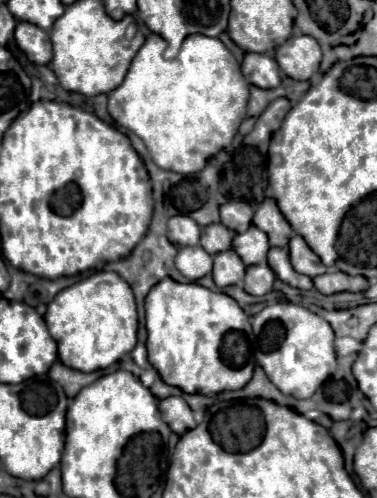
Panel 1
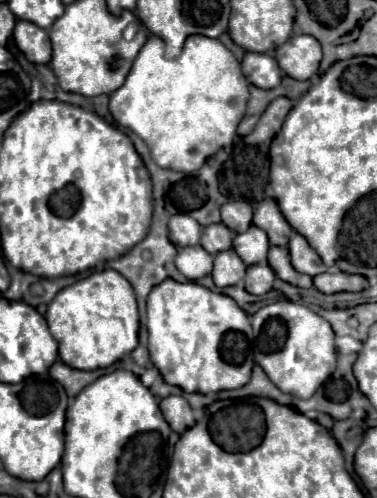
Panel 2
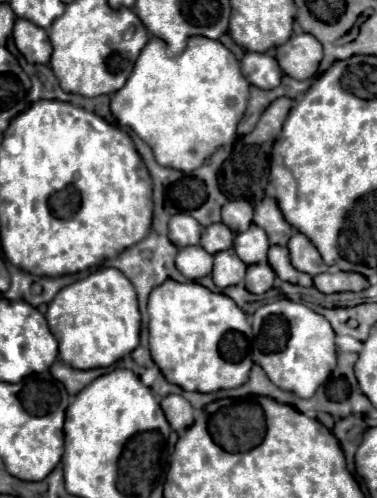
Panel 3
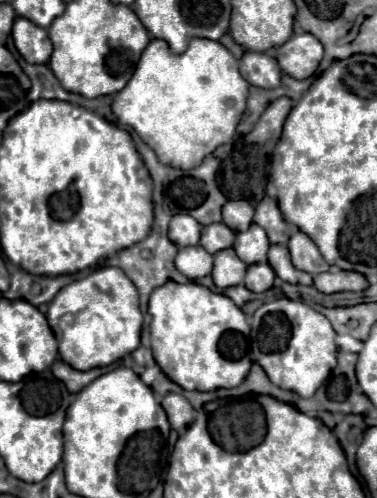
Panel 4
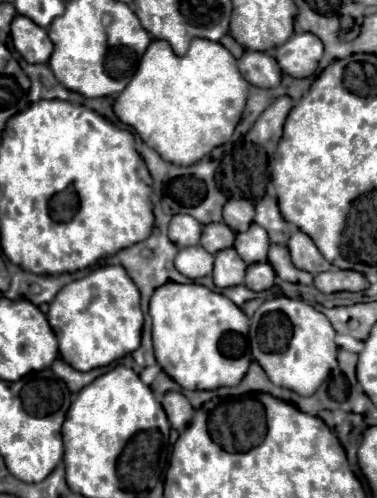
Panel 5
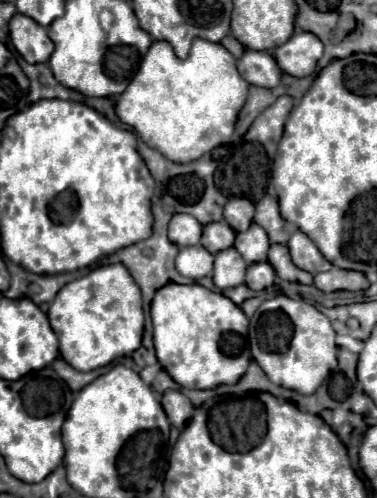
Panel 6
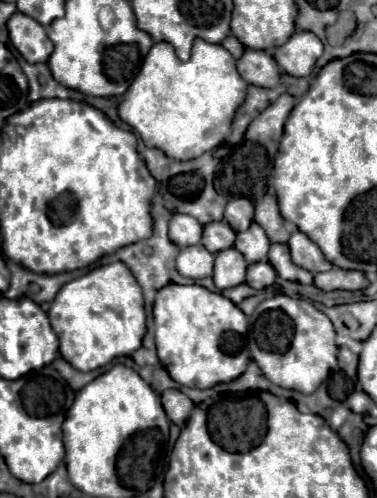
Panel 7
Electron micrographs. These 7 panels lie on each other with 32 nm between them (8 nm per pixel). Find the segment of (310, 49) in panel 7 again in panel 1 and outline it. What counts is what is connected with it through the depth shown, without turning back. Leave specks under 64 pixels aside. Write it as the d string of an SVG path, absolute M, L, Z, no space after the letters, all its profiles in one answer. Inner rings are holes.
M292 36L276 50L276 62L294 80L308 80L318 72L322 50L312 36Z

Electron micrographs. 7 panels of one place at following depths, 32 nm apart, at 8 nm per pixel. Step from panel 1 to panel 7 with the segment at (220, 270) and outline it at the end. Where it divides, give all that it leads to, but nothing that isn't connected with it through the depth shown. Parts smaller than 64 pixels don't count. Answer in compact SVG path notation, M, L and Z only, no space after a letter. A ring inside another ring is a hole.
M228 248L224 252L216 254L214 260L214 284L218 290L232 288L244 282L246 278L246 260L236 252L236 248Z

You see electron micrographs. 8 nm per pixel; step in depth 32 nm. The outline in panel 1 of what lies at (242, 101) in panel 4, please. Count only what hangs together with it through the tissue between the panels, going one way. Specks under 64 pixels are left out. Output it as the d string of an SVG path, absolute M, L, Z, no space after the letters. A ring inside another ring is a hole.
M150 34L146 38L144 46L132 60L132 66L120 88L108 94L108 112L120 126L132 130L136 136L144 140L152 160L160 168L190 176L202 170L206 160L212 158L220 148L232 144L234 134L242 118L246 116L246 104L250 96L248 82L244 80L234 54L218 38L192 34L184 40L180 54L172 60L164 58L164 50L164 38L160 38L158 34Z

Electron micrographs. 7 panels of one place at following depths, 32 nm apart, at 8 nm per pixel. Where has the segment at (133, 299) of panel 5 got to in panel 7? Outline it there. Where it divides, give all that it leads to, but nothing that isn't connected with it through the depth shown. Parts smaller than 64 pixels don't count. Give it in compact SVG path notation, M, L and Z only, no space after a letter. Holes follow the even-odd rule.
M124 262L98 266L64 284L48 310L48 318L60 340L60 354L80 372L106 366L116 356L130 356L146 334L142 288Z

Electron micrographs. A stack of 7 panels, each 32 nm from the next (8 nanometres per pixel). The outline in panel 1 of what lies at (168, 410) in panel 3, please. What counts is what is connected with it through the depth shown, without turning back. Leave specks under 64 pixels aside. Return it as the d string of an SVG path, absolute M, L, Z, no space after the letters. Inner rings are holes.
M170 396L170 398L160 400L160 412L162 412L162 420L178 436L196 426L192 410L190 410L190 406L186 404L186 400L182 396Z

